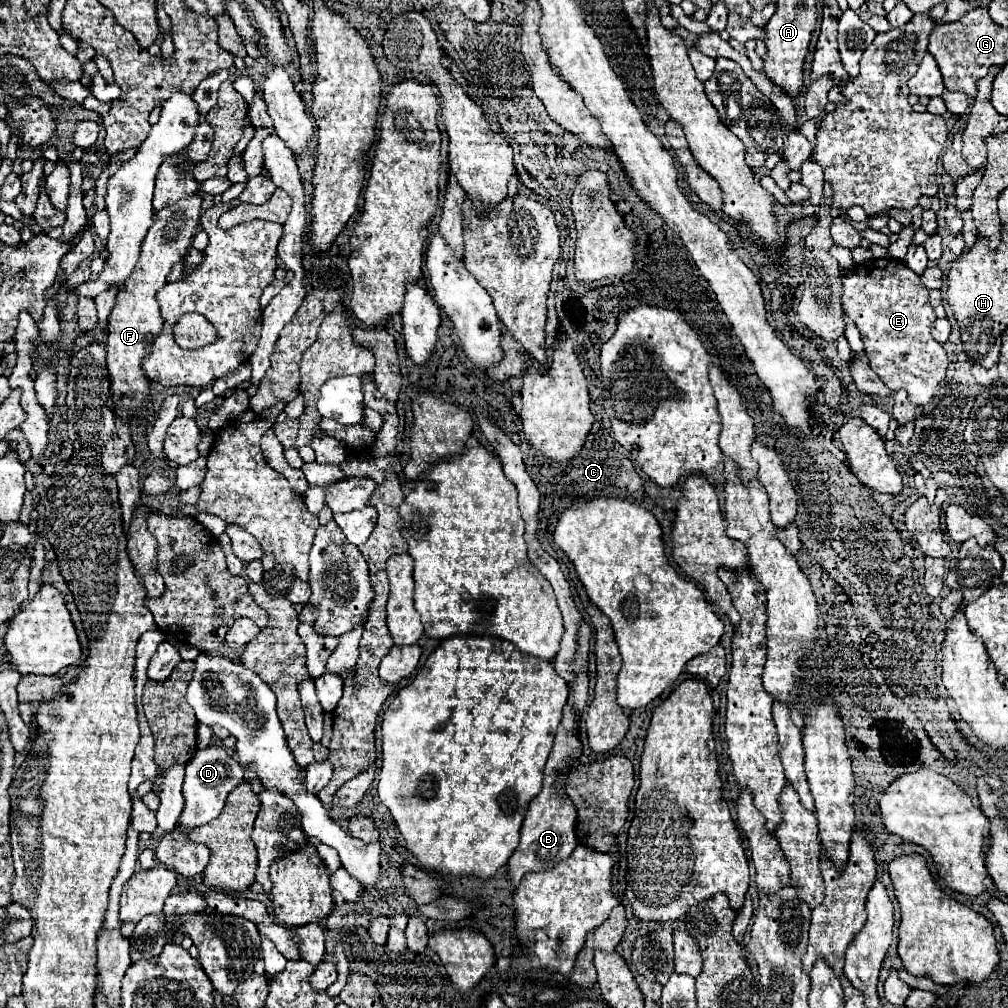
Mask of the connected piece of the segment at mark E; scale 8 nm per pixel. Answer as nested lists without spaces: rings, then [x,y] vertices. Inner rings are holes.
[[[870,259],[862,265],[856,265],[854,271],[844,275],[842,285],[844,285],[842,309],[854,321],[862,335],[866,357],[870,361],[872,371],[892,391],[906,389],[914,405],[930,403],[938,391],[940,381],[944,379],[944,349],[930,335],[930,327],[936,321],[936,313],[928,303],[928,289],[920,285],[920,275],[916,275],[908,265],[896,259]]]

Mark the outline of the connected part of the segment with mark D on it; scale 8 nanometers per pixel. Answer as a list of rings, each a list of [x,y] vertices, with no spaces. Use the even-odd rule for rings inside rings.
[[[208,745],[204,749],[198,749],[194,757],[186,763],[186,779],[184,779],[184,811],[178,819],[178,823],[186,829],[194,829],[202,823],[208,823],[220,815],[220,809],[224,807],[224,801],[228,793],[244,781],[244,767],[226,751],[222,745]]]

